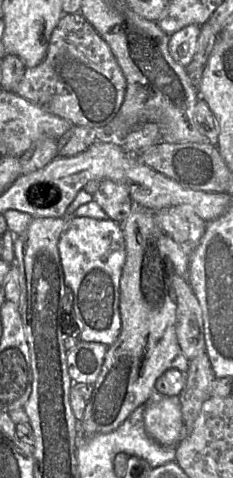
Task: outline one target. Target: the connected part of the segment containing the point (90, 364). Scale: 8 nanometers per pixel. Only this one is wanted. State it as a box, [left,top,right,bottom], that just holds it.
[67,341,108,385]

